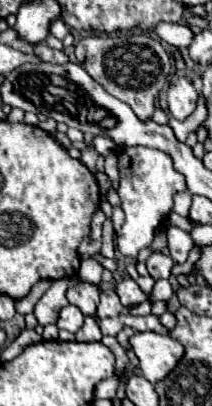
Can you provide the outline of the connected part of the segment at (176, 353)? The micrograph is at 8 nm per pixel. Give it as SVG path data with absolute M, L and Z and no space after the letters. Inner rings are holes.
M135 332L129 338L129 344L139 358L139 370L153 384L163 380L183 356L183 346L169 334Z

